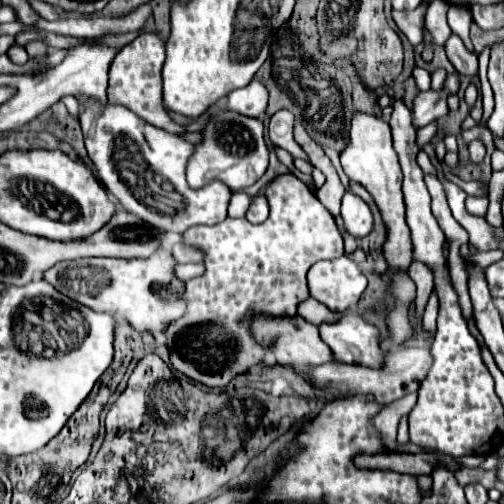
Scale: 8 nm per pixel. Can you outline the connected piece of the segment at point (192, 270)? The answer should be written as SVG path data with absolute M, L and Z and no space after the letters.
M182 264L182 266L174 266L174 268L176 268L174 274L176 274L180 280L190 280L190 278L194 278L194 276L198 276L198 274L204 272L202 264Z

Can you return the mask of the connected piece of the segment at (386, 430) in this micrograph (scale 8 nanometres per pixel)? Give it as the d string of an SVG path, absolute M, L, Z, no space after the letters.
M410 394L410 396L404 396L402 400L396 400L394 404L388 404L388 406L384 406L384 408L380 408L380 412L372 418L374 430L376 430L376 434L380 436L380 442L382 442L386 448L390 448L390 450L402 450L402 452L412 452L412 454L426 452L424 448L418 448L418 446L412 444L412 442L400 444L400 442L396 440L398 420L400 420L402 414L408 414L414 404L416 404L416 394Z

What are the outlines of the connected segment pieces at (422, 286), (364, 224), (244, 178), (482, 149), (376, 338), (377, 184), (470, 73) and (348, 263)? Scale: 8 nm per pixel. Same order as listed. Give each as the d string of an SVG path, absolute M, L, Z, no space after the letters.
M414 260L407 269L409 277L416 285L415 322L422 321L425 306L434 287L432 270L422 262Z
M346 192L342 198L342 218L346 230L352 236L368 236L374 228L374 216L370 206L352 192Z
M222 112L220 118L208 120L204 130L204 142L196 146L186 176L192 188L200 188L210 180L222 180L232 190L244 190L266 172L266 166L268 166L268 150L260 120L238 116L236 112Z
M472 140L470 142L470 152L472 152L472 164L482 164L486 156L486 146L482 140Z
M344 314L336 324L322 324L320 336L332 348L334 356L338 356L338 362L360 364L368 368L382 368L386 362L386 352L380 348L380 330L356 314Z
M354 112L350 122L350 136L348 144L340 154L342 168L349 180L362 184L376 200L382 220L388 226L388 240L384 244L384 256L390 266L406 268L412 262L412 242L410 232L404 220L404 198L402 198L402 170L398 162L398 154L392 146L390 126L372 114Z
M452 34L450 40L446 42L446 54L458 74L468 76L472 80L478 78L478 54L468 50L456 34Z
M348 256L322 260L308 272L310 296L328 306L332 312L346 312L356 308L366 290L366 276Z

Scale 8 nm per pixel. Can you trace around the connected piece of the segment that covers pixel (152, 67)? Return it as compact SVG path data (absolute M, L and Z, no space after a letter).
M140 32L136 36L136 40L126 44L118 52L118 56L114 58L114 62L110 66L110 84L108 84L110 100L114 100L114 104L122 104L122 106L130 108L134 114L138 114L142 120L150 122L152 126L183 135L187 132L184 126L172 122L168 112L162 108L162 76L160 76L160 70L164 66L164 60L166 60L164 38L158 32Z

